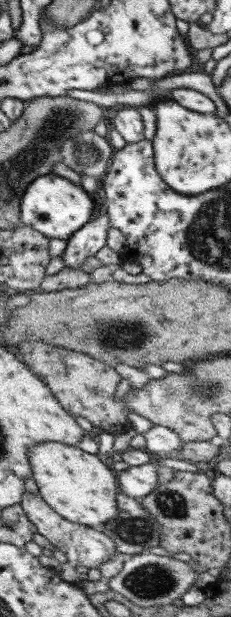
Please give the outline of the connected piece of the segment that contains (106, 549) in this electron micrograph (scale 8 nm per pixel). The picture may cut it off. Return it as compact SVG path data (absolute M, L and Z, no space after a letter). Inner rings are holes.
M25 490L20 504L26 511L26 516L37 528L37 532L46 537L56 549L62 551L73 567L83 565L83 567L88 567L89 569L98 568L103 562L109 561L117 553L114 541L111 541L100 529L73 523L65 519L54 509L51 509L43 501L39 493L33 494Z

